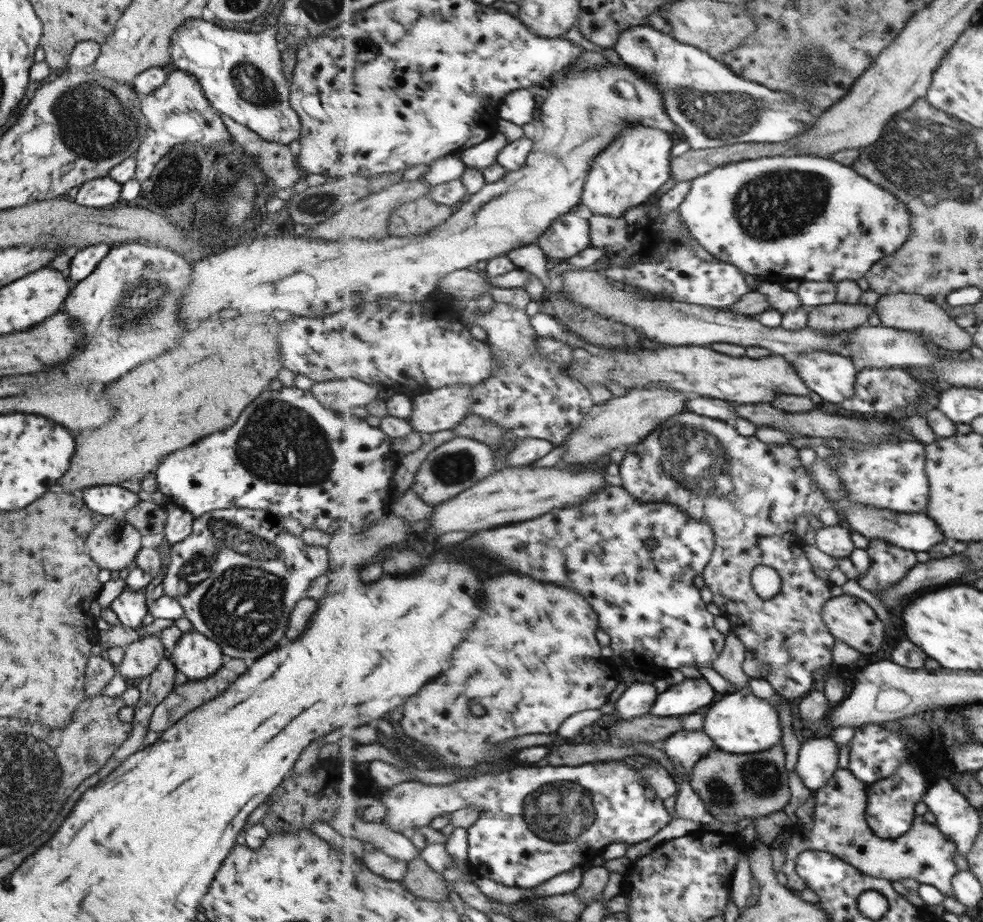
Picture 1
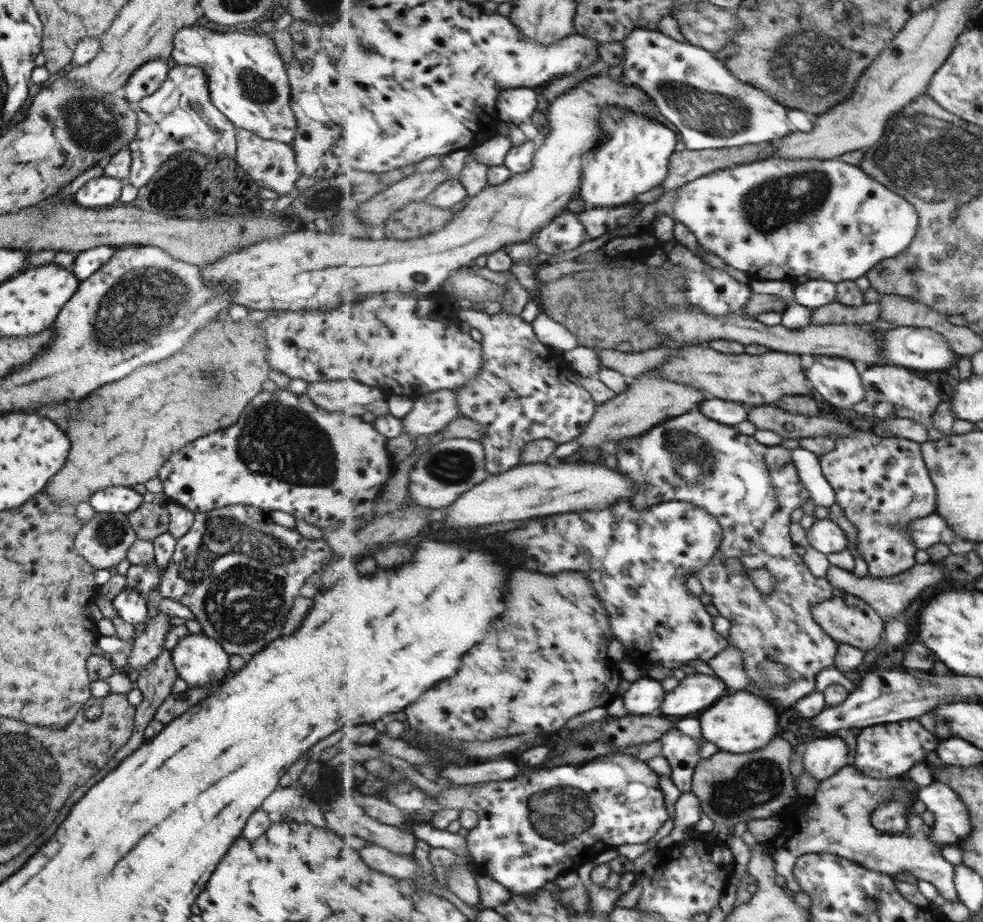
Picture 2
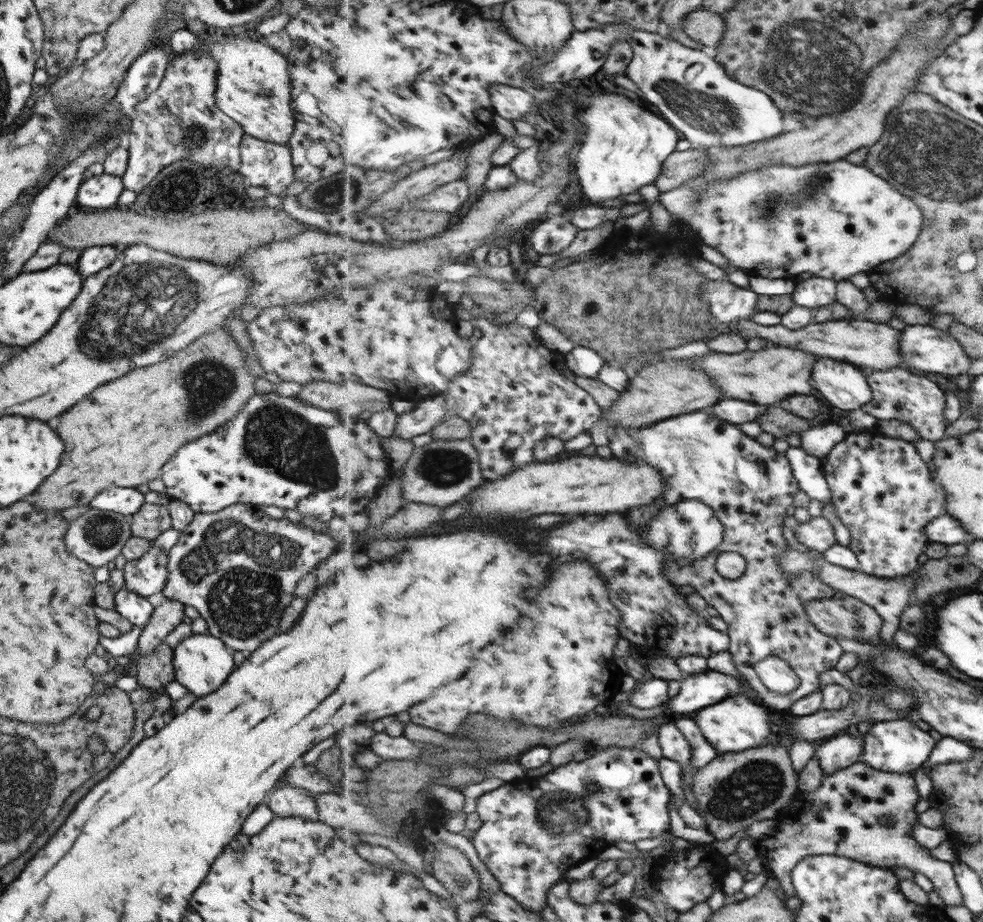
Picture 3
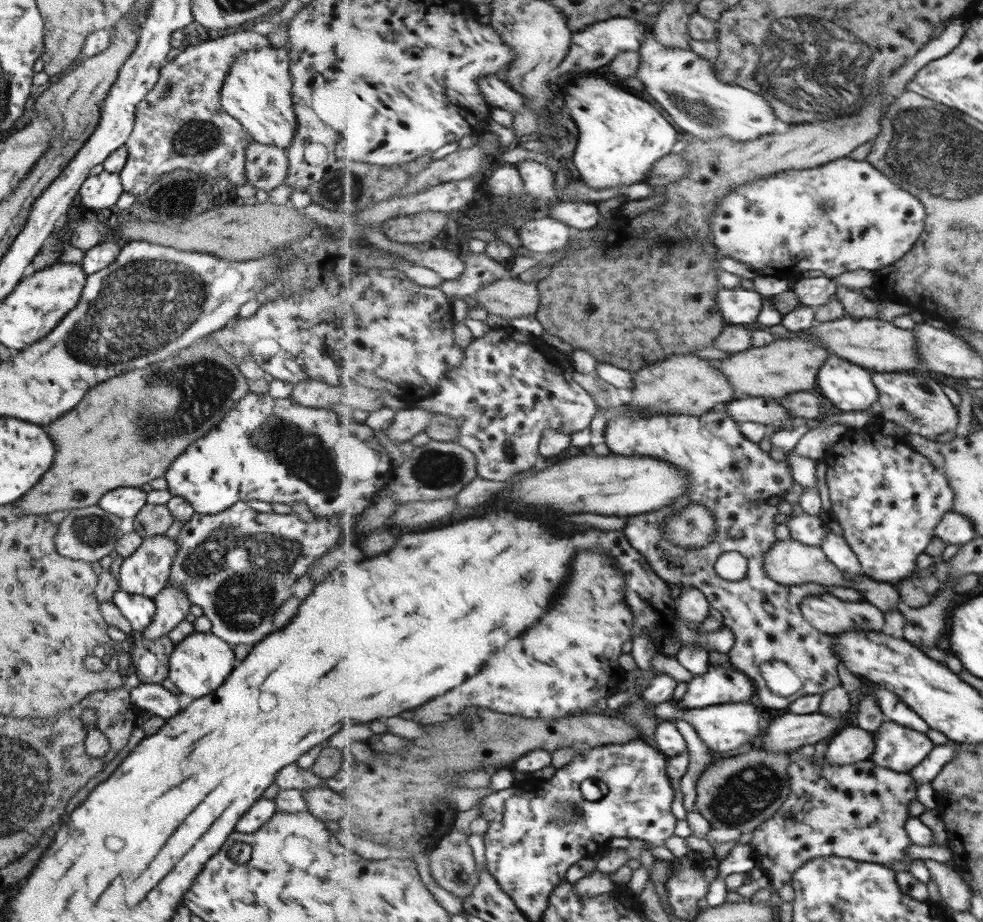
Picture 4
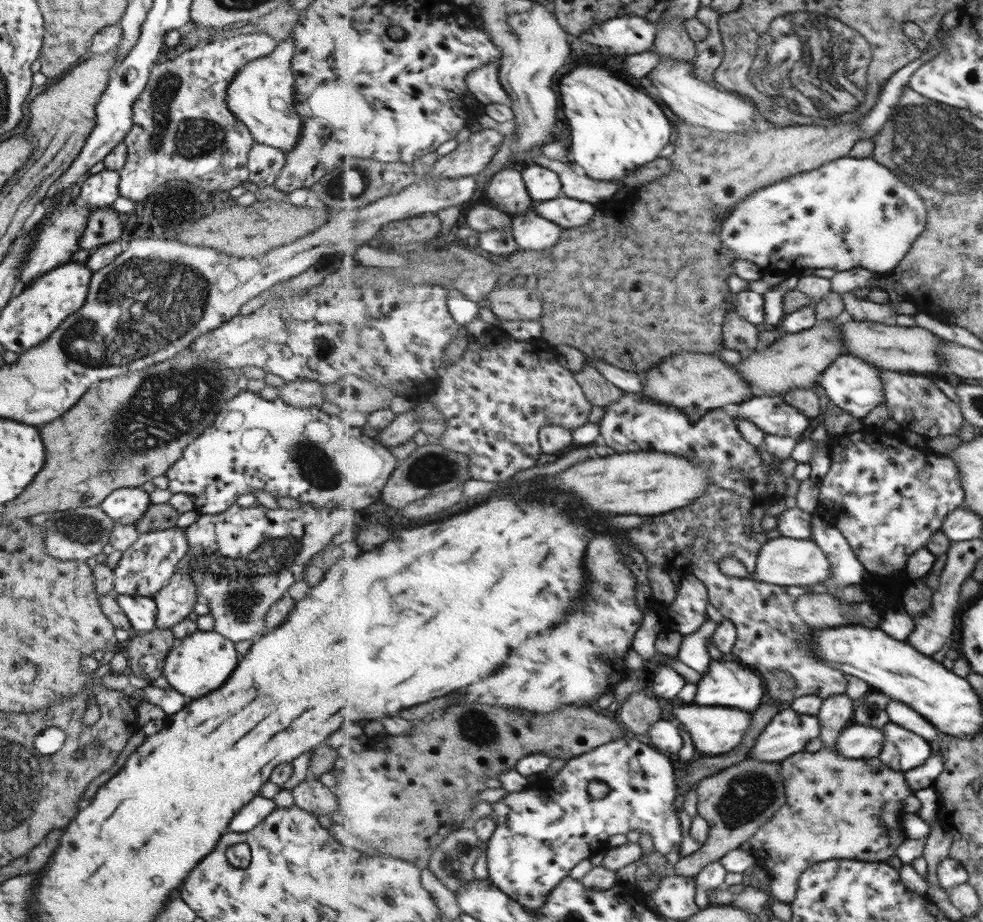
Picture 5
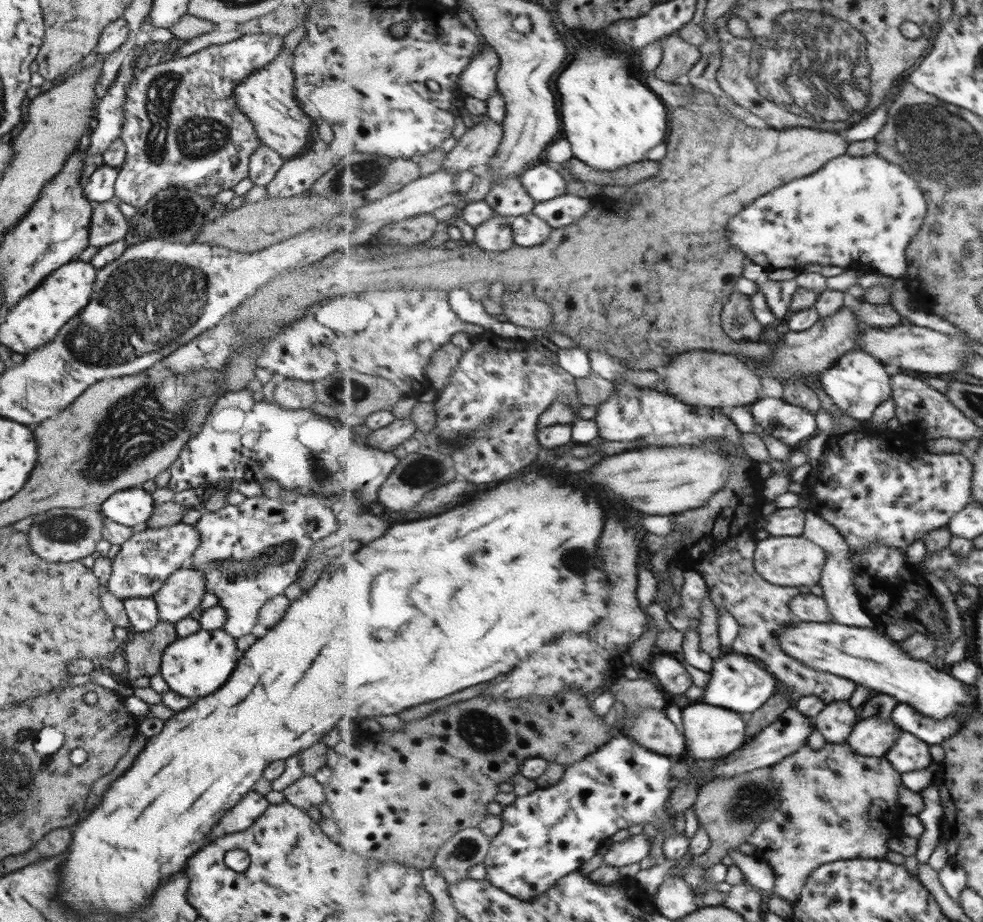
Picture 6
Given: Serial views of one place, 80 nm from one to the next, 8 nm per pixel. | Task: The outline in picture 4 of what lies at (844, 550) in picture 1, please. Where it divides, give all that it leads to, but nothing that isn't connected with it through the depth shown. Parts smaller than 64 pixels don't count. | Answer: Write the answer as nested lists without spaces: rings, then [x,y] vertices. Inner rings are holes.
[[[805,511],[801,514],[792,512],[788,516],[786,524],[790,530],[790,536],[794,540],[822,548],[828,529],[821,520],[817,515],[810,515]]]

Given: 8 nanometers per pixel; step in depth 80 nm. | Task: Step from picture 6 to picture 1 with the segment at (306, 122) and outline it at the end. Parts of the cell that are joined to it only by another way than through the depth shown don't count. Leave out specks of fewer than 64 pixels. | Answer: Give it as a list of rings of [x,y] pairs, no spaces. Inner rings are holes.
[[[194,18],[174,30],[169,40],[170,66],[194,76],[204,97],[216,112],[245,126],[262,139],[288,145],[299,136],[298,116],[288,103],[288,82],[282,71],[282,60],[276,45],[277,24],[250,32],[217,27],[211,21]]]

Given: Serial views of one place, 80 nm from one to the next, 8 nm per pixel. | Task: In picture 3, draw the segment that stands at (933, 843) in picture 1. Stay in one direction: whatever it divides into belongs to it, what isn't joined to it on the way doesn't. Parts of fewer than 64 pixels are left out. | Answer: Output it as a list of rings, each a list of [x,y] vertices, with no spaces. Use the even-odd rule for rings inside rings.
[[[863,761],[856,762],[843,770],[824,776],[821,785],[811,793],[799,791],[788,807],[776,815],[775,830],[771,830],[760,841],[758,840],[759,856],[767,860],[767,869],[778,879],[780,887],[788,898],[796,896],[792,874],[799,862],[812,855],[835,855],[885,870],[903,867],[916,874],[925,874],[934,882],[934,890],[945,906],[961,906],[964,904],[964,896],[955,878],[955,864],[933,857],[929,848],[915,840],[915,826],[920,823],[920,815],[915,814],[915,804],[919,802],[920,797],[917,781],[912,773],[882,771]],[[883,817],[889,818],[891,826],[883,826],[879,822]]]

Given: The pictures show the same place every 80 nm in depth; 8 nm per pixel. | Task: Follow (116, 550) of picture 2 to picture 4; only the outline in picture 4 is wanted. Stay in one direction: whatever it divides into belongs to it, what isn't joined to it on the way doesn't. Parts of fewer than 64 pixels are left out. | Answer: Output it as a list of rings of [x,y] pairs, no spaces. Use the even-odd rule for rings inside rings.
[[[97,505],[85,508],[71,509],[67,515],[56,523],[53,537],[55,552],[65,558],[71,558],[88,563],[98,561],[114,550],[120,536],[132,530],[129,518],[117,518],[106,513]]]

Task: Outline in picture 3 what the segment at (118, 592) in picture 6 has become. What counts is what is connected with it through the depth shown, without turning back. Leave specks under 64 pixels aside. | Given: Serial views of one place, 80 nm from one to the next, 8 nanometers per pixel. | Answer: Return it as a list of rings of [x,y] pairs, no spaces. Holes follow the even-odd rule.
[[[151,546],[138,558],[128,560],[122,568],[122,586],[128,592],[149,597],[163,589],[167,576],[168,553]]]

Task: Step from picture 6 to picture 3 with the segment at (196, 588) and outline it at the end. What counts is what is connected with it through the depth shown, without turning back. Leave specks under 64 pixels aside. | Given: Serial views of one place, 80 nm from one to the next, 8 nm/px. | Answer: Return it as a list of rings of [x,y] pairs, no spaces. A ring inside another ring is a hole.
[[[163,598],[159,606],[152,609],[149,620],[141,628],[136,645],[138,658],[143,660],[165,635],[183,620],[184,606],[179,601]]]

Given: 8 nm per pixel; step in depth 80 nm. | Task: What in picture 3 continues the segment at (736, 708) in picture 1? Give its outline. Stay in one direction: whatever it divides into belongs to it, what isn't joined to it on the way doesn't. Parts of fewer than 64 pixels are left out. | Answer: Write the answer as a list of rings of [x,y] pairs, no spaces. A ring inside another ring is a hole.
[[[750,692],[742,693],[737,696],[731,696],[718,702],[713,706],[698,710],[692,714],[695,722],[699,724],[699,728],[710,742],[711,746],[715,746],[718,753],[725,752],[741,752],[763,746],[769,742],[765,742],[767,738],[775,737],[771,734],[771,728],[775,728],[775,724],[771,726],[771,716],[767,712],[767,708],[758,701]]]

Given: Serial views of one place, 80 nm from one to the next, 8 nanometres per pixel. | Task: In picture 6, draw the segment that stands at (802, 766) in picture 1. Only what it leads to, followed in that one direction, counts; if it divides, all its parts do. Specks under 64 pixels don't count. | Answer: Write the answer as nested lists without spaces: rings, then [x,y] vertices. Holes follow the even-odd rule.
[[[892,716],[859,719],[847,744],[851,745],[857,754],[882,757],[897,744],[901,733],[902,728]]]

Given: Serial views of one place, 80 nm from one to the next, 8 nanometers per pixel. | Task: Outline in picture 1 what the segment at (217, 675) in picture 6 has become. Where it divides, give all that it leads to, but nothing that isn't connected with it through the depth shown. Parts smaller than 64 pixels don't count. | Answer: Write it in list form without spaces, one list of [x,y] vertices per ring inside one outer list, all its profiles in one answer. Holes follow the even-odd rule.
[[[195,630],[183,632],[167,655],[187,680],[202,680],[215,674],[225,659],[220,646]]]

